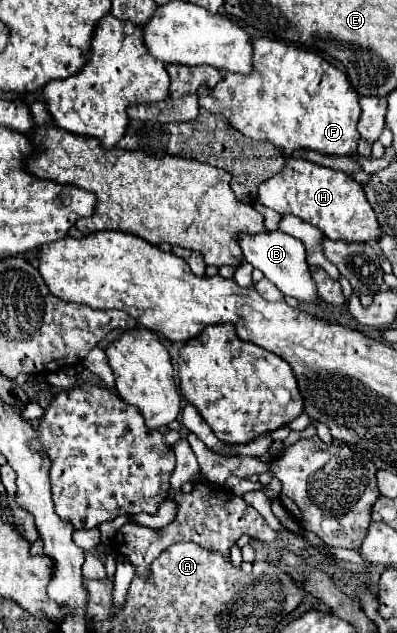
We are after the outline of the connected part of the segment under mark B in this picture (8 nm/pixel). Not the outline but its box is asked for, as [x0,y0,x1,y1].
[241,231,321,305]

